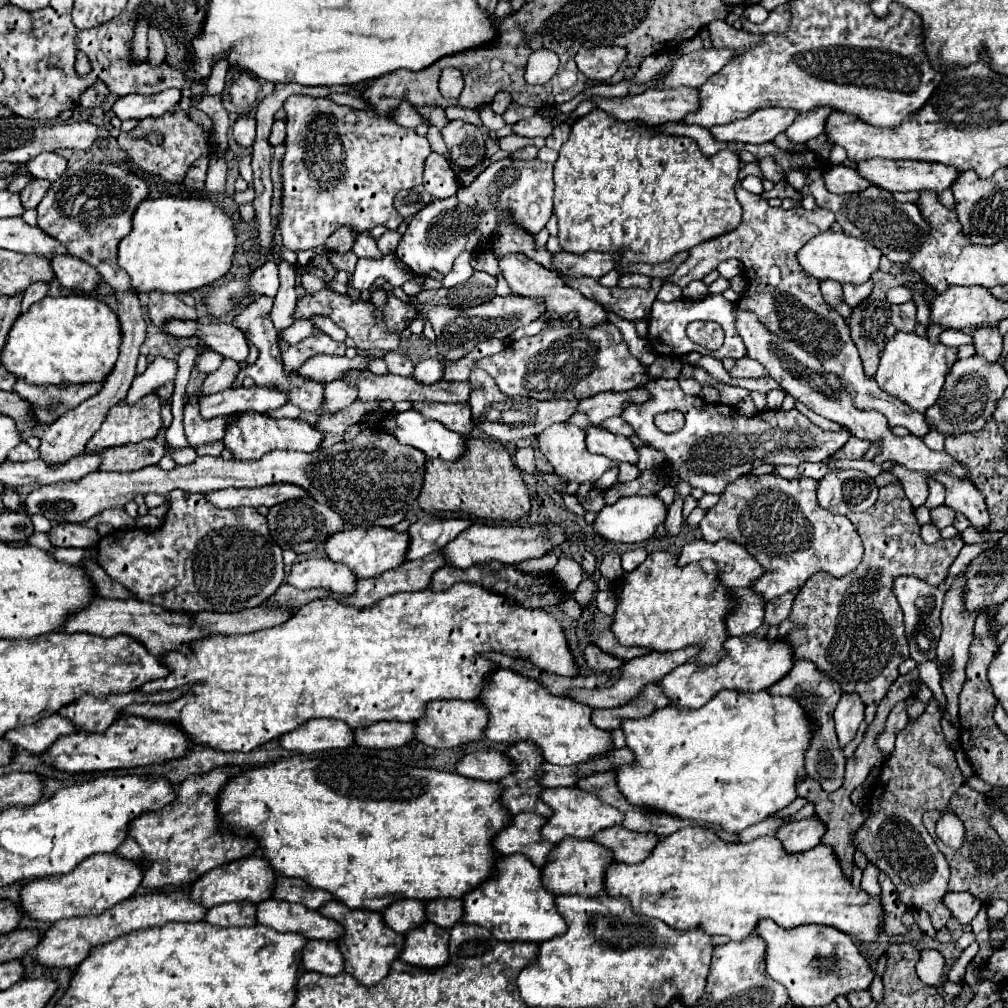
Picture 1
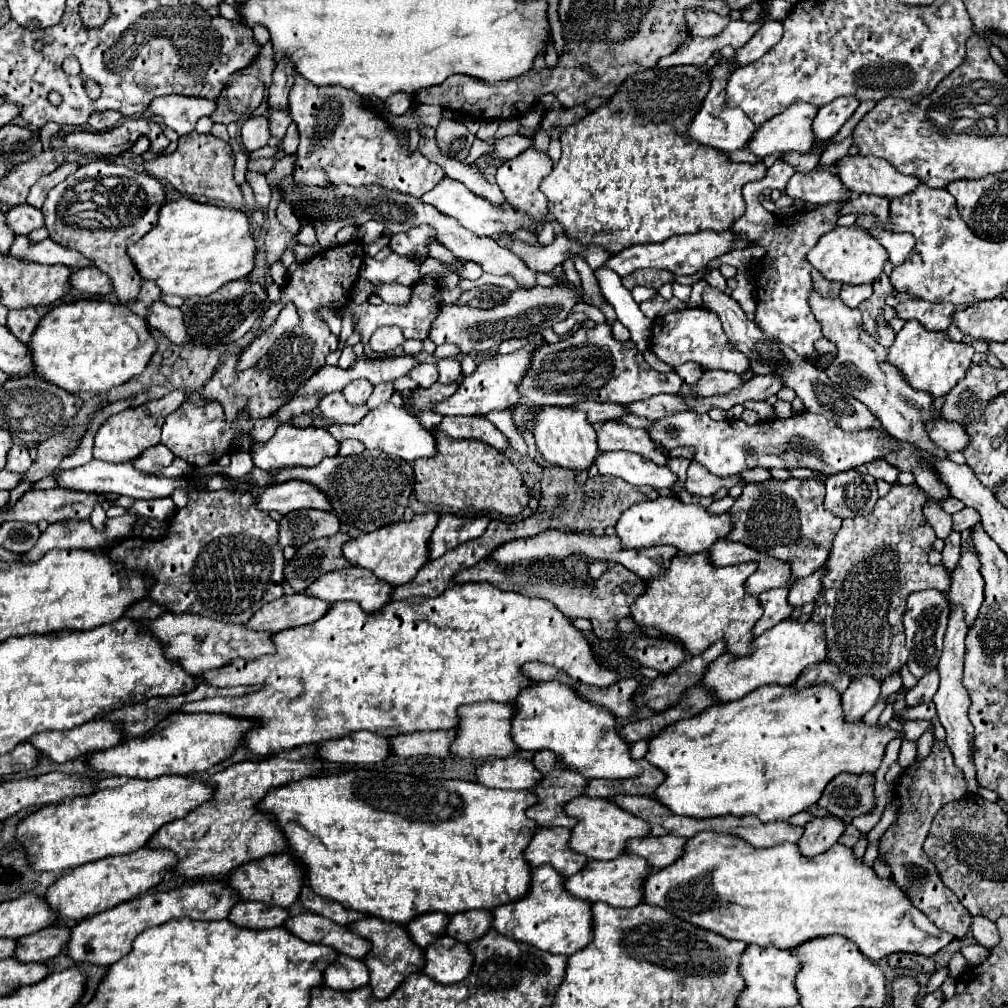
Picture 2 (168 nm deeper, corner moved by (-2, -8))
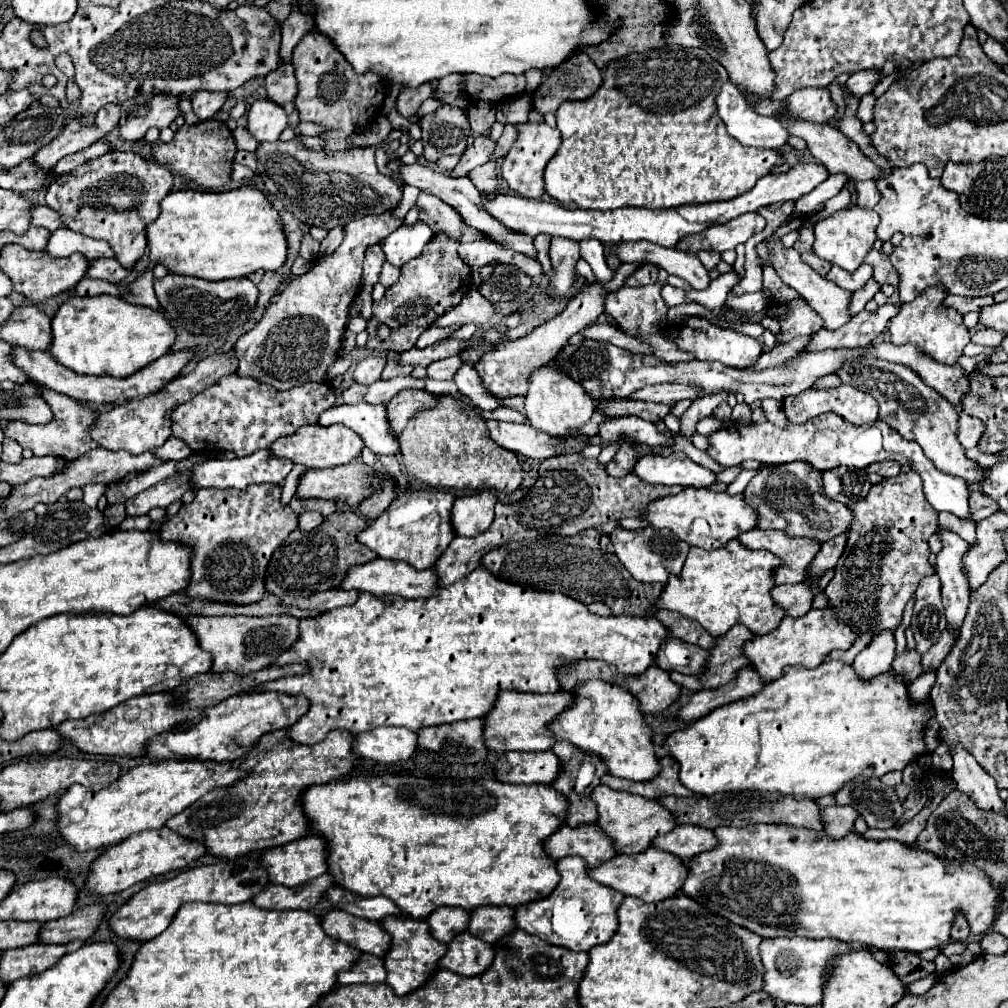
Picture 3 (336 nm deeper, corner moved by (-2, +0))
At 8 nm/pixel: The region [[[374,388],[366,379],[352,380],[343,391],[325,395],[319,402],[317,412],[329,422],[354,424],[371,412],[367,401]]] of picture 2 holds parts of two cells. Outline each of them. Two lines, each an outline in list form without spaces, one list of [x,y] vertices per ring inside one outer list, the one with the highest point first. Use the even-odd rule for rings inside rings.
[[[356,379],[349,382],[343,389],[343,396],[350,404],[367,403],[375,386],[366,379]]]
[[[337,391],[328,393],[320,400],[317,412],[329,422],[354,424],[369,415],[371,408],[367,403],[350,404],[343,391]]]

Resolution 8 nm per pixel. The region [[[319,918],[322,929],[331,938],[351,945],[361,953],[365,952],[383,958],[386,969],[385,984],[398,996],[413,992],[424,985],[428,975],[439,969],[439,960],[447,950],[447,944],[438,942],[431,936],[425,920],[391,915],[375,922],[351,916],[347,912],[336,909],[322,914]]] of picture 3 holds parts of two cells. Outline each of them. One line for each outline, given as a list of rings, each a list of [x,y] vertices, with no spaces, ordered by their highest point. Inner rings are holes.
[[[330,910],[322,914],[320,925],[331,938],[336,938],[361,953],[383,958],[390,948],[391,936],[379,922],[351,916],[342,910]]]
[[[391,915],[379,920],[379,924],[391,936],[390,948],[383,957],[386,969],[385,984],[398,996],[413,992],[426,983],[430,973],[439,969],[439,960],[446,953],[447,944],[434,940],[425,920],[416,920],[403,915]]]

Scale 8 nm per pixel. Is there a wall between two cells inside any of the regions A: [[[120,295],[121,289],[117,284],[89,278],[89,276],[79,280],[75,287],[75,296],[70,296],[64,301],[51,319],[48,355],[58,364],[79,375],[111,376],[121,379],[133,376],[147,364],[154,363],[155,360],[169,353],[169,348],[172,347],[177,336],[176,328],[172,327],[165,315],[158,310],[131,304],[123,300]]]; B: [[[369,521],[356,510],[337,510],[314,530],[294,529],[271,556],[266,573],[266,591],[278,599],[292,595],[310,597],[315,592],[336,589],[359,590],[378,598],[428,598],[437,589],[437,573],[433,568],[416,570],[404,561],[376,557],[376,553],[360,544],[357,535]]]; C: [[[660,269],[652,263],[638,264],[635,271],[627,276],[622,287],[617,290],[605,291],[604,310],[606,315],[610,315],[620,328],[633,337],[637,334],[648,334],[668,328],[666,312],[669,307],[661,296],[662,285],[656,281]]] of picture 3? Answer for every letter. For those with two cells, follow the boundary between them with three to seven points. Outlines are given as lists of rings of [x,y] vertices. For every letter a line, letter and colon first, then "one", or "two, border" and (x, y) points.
A: two, border (75, 295), (108, 293), (119, 296)
B: two, border (376, 557), (363, 563), (354, 564), (345, 573), (338, 586)
C: two, border (656, 283), (652, 282), (638, 286), (624, 285)

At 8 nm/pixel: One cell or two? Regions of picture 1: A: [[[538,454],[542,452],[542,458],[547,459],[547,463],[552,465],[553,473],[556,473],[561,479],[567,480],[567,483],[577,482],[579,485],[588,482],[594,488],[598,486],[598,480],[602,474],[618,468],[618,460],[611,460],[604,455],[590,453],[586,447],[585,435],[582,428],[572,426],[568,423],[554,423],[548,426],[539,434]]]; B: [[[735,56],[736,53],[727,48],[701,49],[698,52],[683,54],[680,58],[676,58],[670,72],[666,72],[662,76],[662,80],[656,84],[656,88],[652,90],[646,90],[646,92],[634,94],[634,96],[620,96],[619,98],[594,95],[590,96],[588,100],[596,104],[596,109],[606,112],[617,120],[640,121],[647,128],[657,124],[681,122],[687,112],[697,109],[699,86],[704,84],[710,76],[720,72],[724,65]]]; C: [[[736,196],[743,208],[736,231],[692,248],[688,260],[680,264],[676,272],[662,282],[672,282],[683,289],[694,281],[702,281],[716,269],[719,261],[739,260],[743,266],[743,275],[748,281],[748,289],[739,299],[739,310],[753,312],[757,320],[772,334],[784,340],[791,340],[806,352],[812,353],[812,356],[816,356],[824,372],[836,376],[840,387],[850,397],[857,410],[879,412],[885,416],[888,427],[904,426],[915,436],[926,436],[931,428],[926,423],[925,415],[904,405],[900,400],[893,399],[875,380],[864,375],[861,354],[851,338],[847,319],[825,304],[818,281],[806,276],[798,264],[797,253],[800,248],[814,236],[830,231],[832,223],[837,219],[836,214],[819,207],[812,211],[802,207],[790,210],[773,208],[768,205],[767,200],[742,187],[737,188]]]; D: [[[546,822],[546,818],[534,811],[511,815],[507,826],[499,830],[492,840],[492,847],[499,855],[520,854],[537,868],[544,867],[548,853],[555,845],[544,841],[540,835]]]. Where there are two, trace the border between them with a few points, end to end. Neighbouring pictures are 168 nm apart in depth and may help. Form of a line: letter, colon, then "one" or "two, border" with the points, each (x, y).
A: one
B: two, border (655, 88), (665, 89), (681, 86), (698, 88)
C: one
D: one

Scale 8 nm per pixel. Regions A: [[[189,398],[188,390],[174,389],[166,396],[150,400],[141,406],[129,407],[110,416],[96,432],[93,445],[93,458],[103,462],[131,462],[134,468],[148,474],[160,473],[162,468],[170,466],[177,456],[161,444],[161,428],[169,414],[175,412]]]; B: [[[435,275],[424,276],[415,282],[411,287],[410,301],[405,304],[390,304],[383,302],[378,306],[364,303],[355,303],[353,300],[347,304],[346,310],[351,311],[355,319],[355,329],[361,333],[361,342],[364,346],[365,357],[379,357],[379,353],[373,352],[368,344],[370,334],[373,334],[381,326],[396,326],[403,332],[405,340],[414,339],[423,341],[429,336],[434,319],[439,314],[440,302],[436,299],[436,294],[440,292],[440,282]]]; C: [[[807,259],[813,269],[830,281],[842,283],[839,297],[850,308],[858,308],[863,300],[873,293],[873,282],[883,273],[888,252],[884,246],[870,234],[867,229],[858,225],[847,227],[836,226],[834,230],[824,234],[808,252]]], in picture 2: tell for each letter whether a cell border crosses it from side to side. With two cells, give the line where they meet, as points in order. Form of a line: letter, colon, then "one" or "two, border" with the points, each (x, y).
A: two, border (160, 443), (146, 449), (130, 461)
B: one
C: two, border (872, 283), (857, 284), (843, 284)

